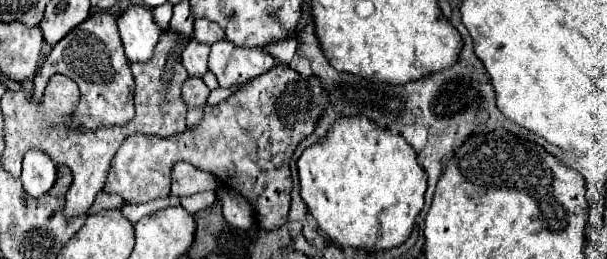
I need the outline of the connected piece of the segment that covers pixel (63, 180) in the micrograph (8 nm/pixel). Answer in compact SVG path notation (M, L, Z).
M59 166L57 168L57 180L55 180L55 186L49 190L51 196L57 196L57 198L63 198L67 194L71 186L71 172L65 168L65 166Z

